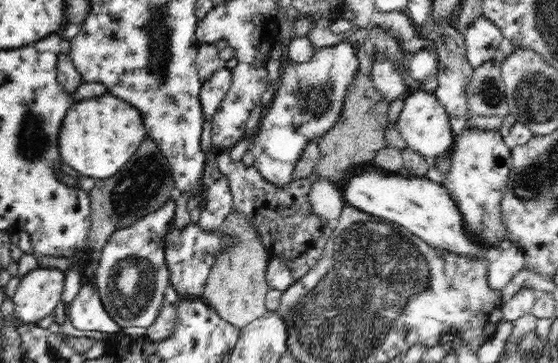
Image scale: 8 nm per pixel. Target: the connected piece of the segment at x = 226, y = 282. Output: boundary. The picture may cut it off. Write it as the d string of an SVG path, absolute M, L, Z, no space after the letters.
M231 211L220 224L220 230L232 238L232 245L209 273L202 298L210 309L241 332L248 323L269 314L264 299L269 289L265 282L265 272L271 254L260 243L255 229L239 213Z

